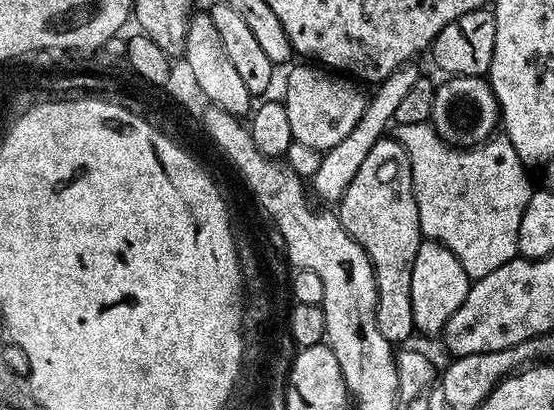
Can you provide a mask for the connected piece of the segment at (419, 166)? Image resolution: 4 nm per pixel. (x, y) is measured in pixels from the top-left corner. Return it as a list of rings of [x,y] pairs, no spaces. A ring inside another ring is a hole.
[[[429,123],[397,125],[392,136],[404,146],[410,159],[418,217],[426,240],[435,240],[452,250],[471,281],[492,274],[492,270],[500,270],[500,266],[518,256],[520,218],[524,218],[524,206],[530,201],[532,185],[528,169],[522,165],[522,159],[505,134],[495,134],[477,148],[461,150],[445,144]]]

